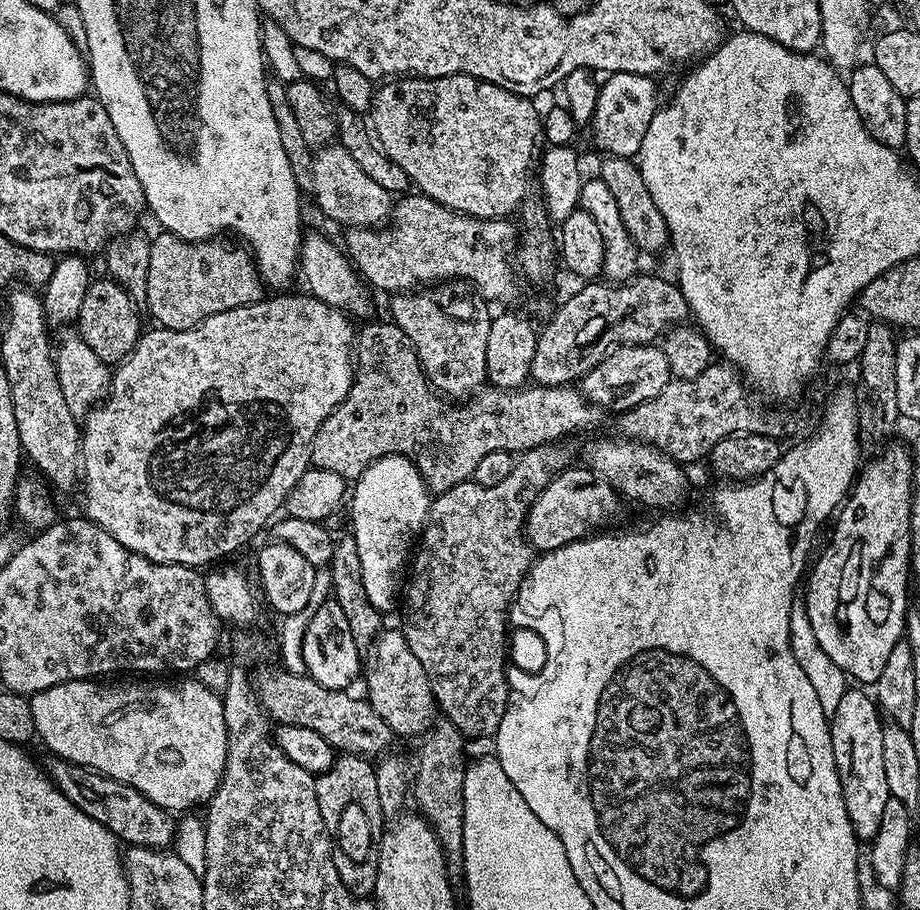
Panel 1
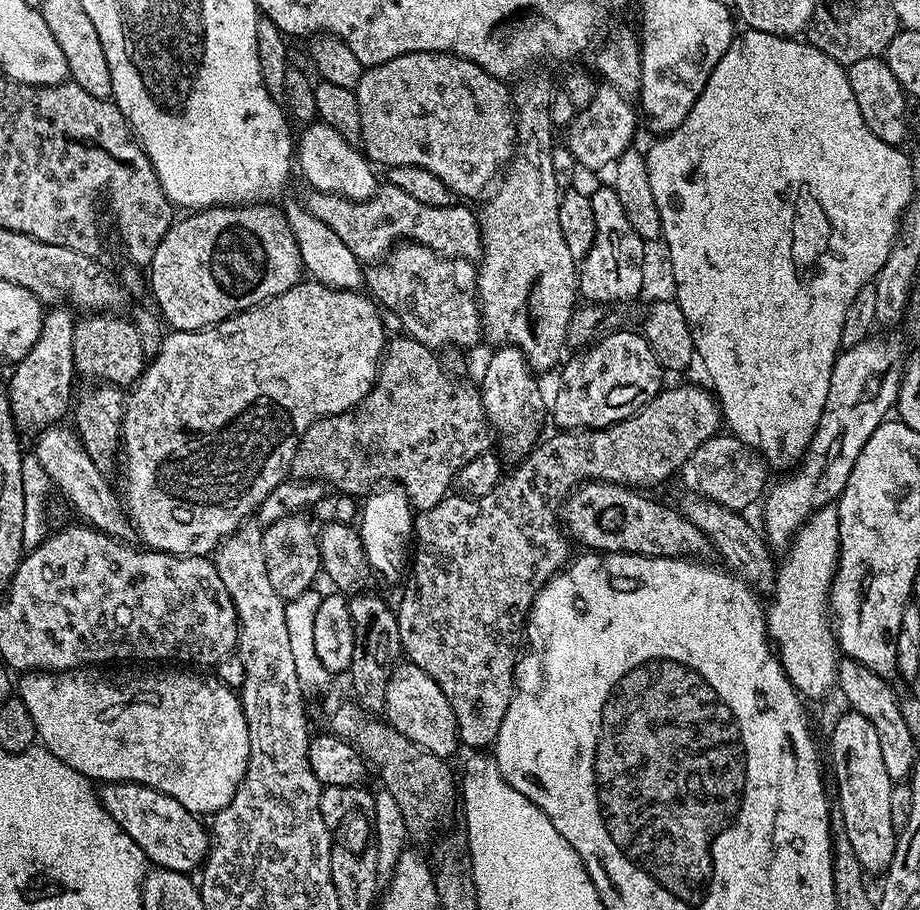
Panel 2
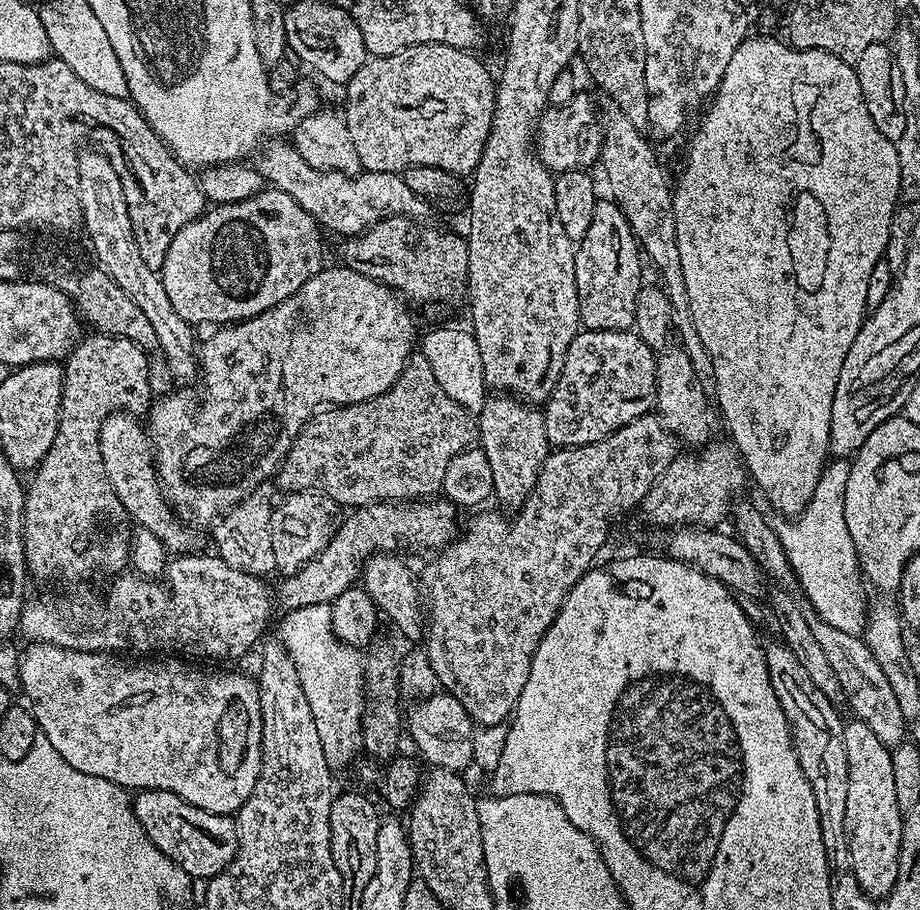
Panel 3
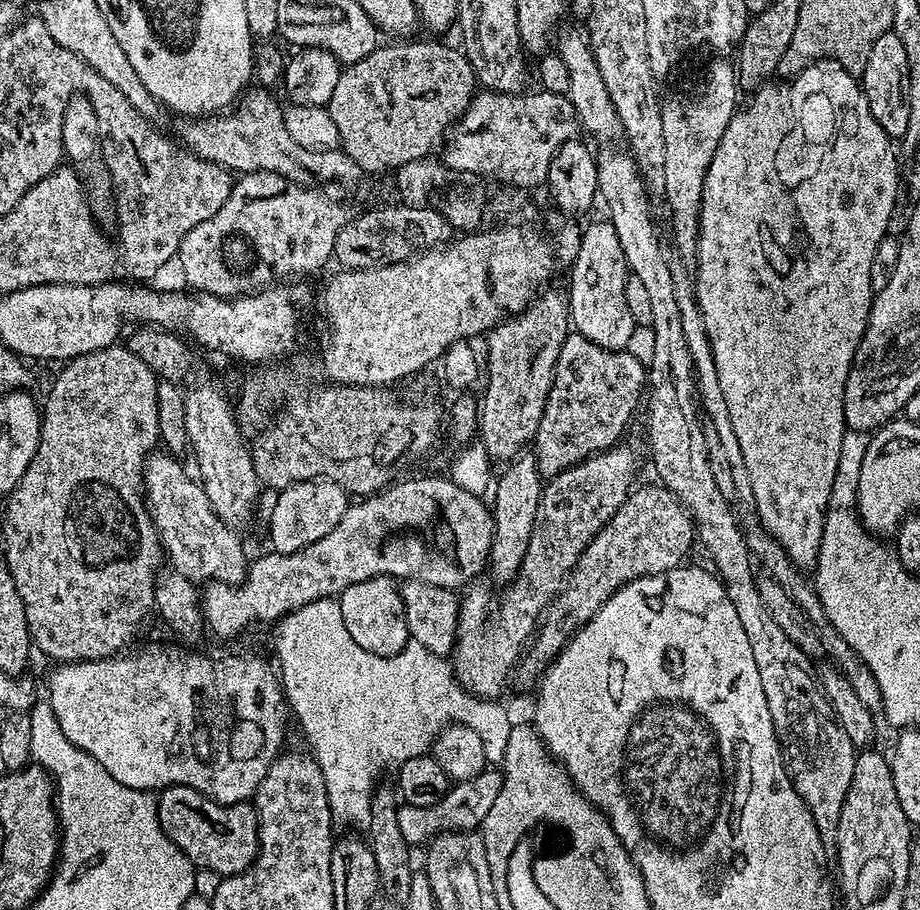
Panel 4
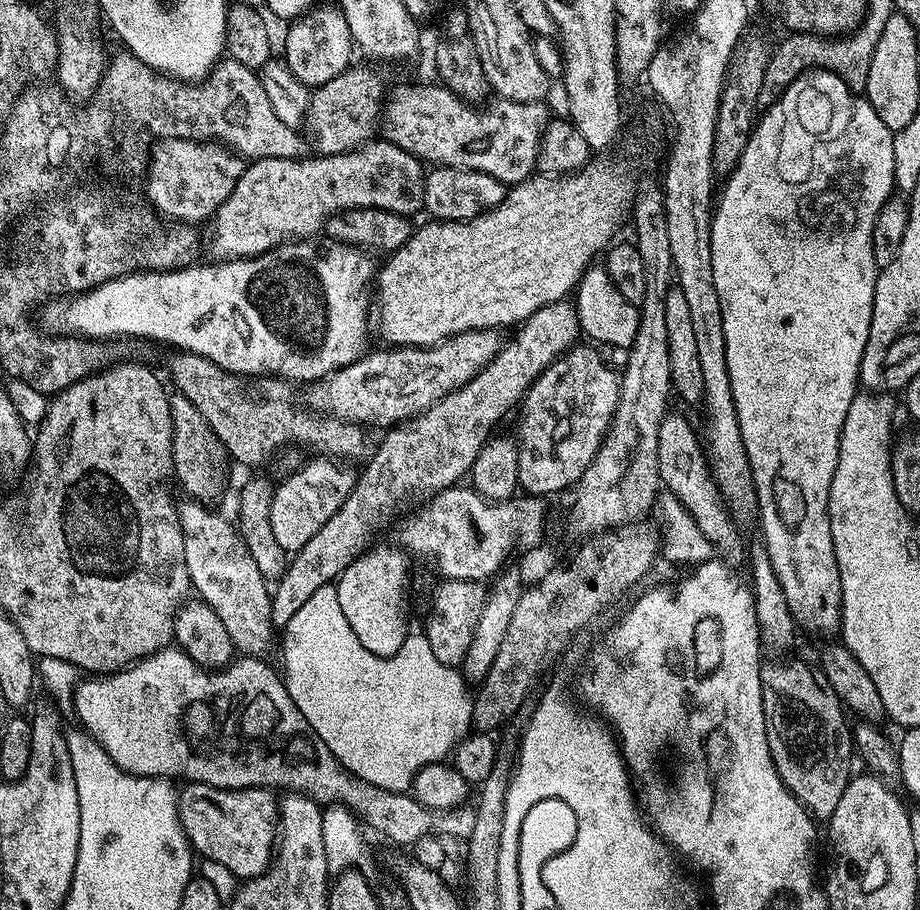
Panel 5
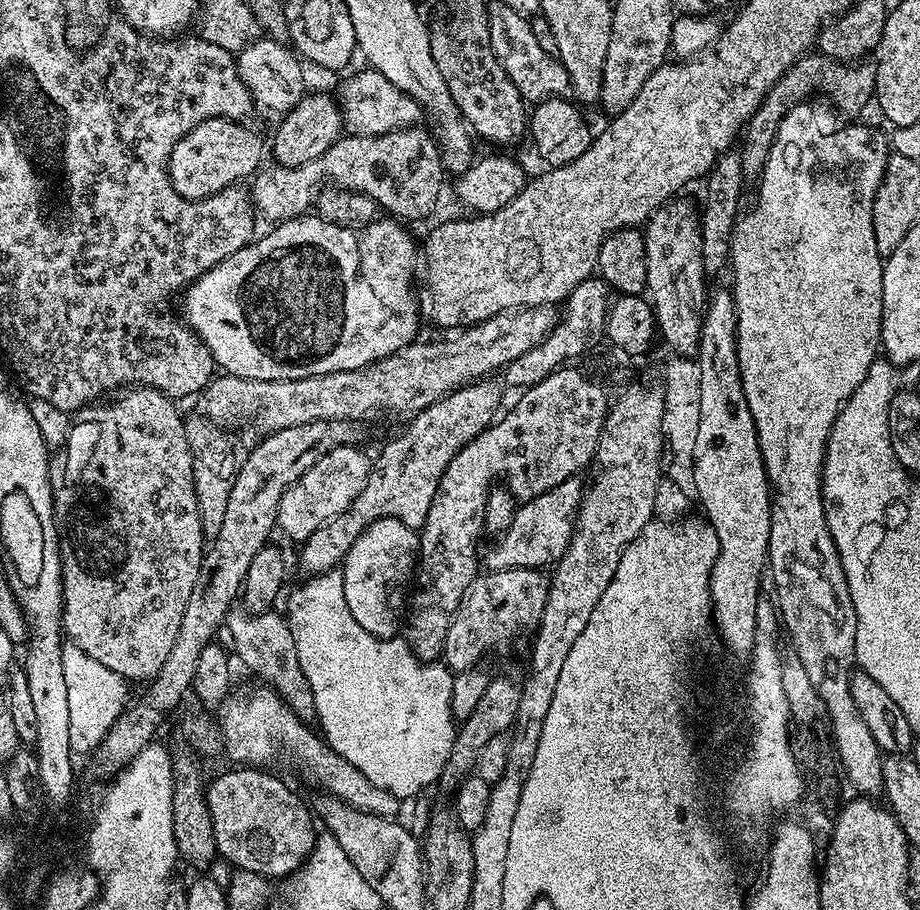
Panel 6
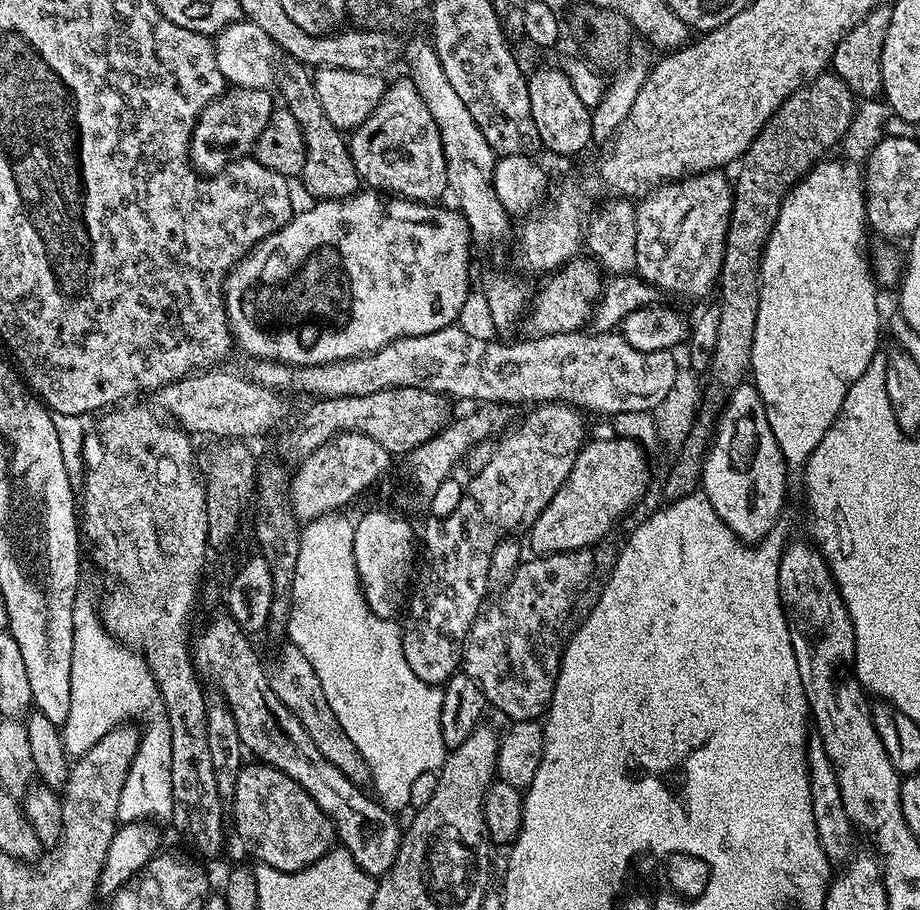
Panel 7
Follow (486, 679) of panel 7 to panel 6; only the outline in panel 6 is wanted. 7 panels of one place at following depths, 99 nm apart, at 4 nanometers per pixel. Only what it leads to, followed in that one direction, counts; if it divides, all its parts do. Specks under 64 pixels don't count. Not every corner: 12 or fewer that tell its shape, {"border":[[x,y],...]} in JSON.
{"border":[[477,575],[446,630],[453,673],[540,625],[549,577]]}

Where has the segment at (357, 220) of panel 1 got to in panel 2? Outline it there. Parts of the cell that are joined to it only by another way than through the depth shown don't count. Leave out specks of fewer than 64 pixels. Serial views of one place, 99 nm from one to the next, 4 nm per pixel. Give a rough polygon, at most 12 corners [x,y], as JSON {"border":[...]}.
{"border":[[312,122],[295,141],[308,188],[369,200],[378,183],[357,145]]}

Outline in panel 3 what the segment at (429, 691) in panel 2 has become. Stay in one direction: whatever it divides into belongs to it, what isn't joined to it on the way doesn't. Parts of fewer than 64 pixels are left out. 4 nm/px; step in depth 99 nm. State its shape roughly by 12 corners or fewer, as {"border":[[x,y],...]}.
{"border":[[435,692],[406,714],[406,732],[432,768],[464,772],[474,725],[452,695]]}

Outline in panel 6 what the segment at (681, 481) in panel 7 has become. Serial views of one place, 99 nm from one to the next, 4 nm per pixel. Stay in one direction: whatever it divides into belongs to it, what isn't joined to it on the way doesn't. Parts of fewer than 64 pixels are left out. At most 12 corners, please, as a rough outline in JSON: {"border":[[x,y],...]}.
{"border":[[794,61],[748,119],[738,148],[759,177],[782,118],[815,92],[844,118],[876,95],[875,63]]}

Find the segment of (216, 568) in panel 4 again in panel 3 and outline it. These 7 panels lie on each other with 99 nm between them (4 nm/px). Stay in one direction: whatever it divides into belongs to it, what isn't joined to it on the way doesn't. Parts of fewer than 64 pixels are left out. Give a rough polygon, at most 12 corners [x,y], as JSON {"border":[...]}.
{"border":[[131,412],[104,419],[100,453],[129,517],[169,553],[195,553],[172,517],[152,441]]}

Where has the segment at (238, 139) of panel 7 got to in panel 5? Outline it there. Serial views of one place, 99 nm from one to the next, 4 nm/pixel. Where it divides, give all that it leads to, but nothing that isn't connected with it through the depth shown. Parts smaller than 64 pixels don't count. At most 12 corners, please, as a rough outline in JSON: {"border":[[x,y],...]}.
{"border":[[162,140],[146,200],[196,226],[246,167],[219,142]]}

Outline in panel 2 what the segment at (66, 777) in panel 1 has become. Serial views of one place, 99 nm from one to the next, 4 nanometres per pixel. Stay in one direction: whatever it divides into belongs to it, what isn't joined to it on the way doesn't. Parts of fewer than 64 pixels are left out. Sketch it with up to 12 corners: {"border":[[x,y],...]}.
{"border":[[133,780],[102,806],[155,867],[192,874],[208,859],[197,813]]}

